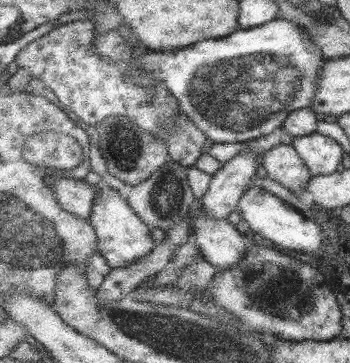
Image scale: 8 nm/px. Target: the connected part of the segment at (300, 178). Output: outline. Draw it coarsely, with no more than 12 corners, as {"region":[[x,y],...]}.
{"region":[[292,144],[263,152],[267,177],[301,194],[313,177]]}

